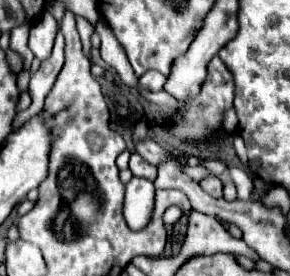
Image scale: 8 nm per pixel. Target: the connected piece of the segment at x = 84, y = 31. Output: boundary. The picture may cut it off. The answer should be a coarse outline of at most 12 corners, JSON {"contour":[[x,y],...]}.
{"contour":[[77,16],[77,32],[85,54],[91,50],[89,38],[93,28],[85,18]]}

